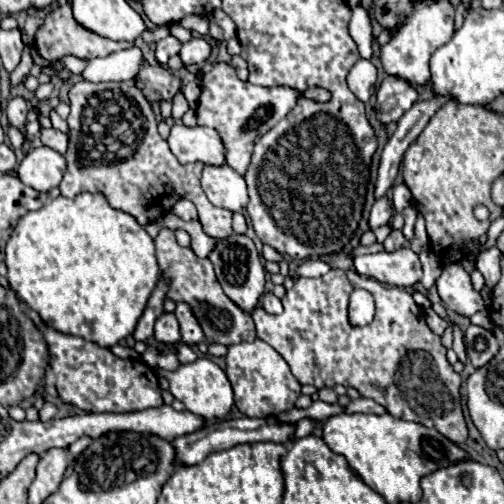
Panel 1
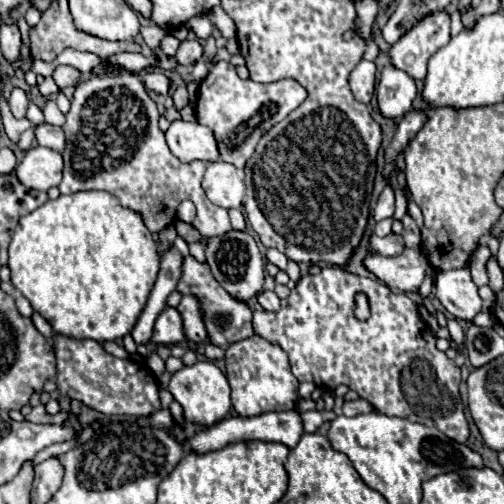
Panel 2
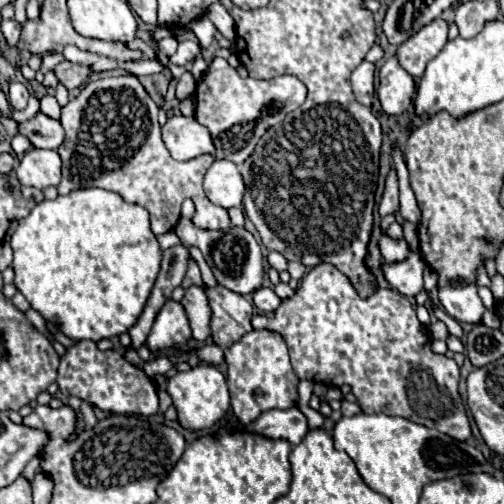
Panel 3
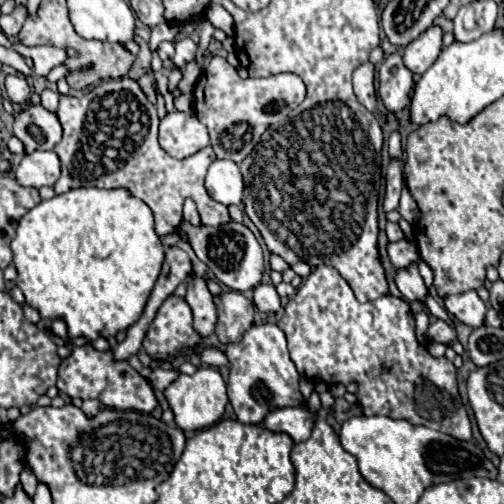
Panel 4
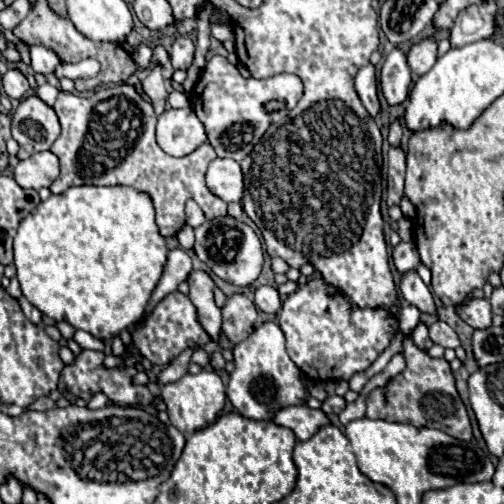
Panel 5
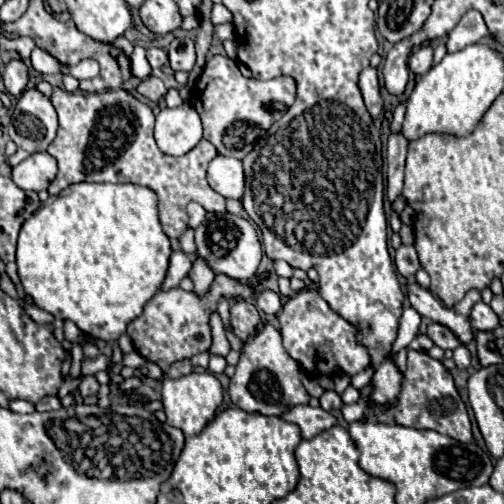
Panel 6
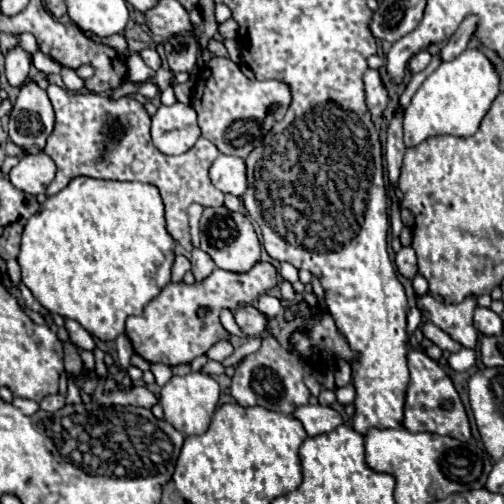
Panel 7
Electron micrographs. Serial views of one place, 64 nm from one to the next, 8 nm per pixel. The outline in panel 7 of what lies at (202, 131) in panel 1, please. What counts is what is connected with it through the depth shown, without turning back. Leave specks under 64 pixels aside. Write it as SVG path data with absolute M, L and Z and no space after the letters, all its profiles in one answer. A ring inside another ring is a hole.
M188 104L160 106L152 116L150 134L154 146L162 154L184 154L200 138L196 112Z

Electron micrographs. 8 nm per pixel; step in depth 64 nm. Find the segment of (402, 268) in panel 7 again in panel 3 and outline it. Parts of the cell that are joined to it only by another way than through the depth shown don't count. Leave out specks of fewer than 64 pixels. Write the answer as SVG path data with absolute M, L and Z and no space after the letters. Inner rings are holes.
M384 236L380 240L380 248L382 248L382 254L386 256L386 262L390 262L390 264L406 260L408 252L410 252L410 246L406 244L406 240L392 240L388 236Z

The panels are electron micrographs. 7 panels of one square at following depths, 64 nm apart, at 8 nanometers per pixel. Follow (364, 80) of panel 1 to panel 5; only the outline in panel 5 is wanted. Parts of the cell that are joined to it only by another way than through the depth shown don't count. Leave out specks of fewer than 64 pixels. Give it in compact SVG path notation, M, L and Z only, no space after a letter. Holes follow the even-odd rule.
M372 64L360 68L360 72L356 74L356 92L368 114L376 116L380 112L380 102L376 90L376 68Z

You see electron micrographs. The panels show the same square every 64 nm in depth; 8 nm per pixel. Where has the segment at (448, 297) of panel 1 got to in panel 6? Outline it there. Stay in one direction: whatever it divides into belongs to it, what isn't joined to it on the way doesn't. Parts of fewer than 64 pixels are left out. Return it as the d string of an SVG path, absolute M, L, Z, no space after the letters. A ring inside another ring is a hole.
M484 302L474 304L472 314L470 314L470 324L474 330L482 330L482 332L490 332L492 328L498 328L498 316L492 312L492 308Z

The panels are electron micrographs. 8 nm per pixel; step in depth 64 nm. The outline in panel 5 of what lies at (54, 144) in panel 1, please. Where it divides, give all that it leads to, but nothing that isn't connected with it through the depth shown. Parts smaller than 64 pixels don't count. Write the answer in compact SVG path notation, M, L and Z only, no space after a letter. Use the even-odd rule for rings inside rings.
M36 94L20 100L12 116L12 138L20 144L18 158L24 160L34 152L50 150L60 134L60 122L52 106Z

